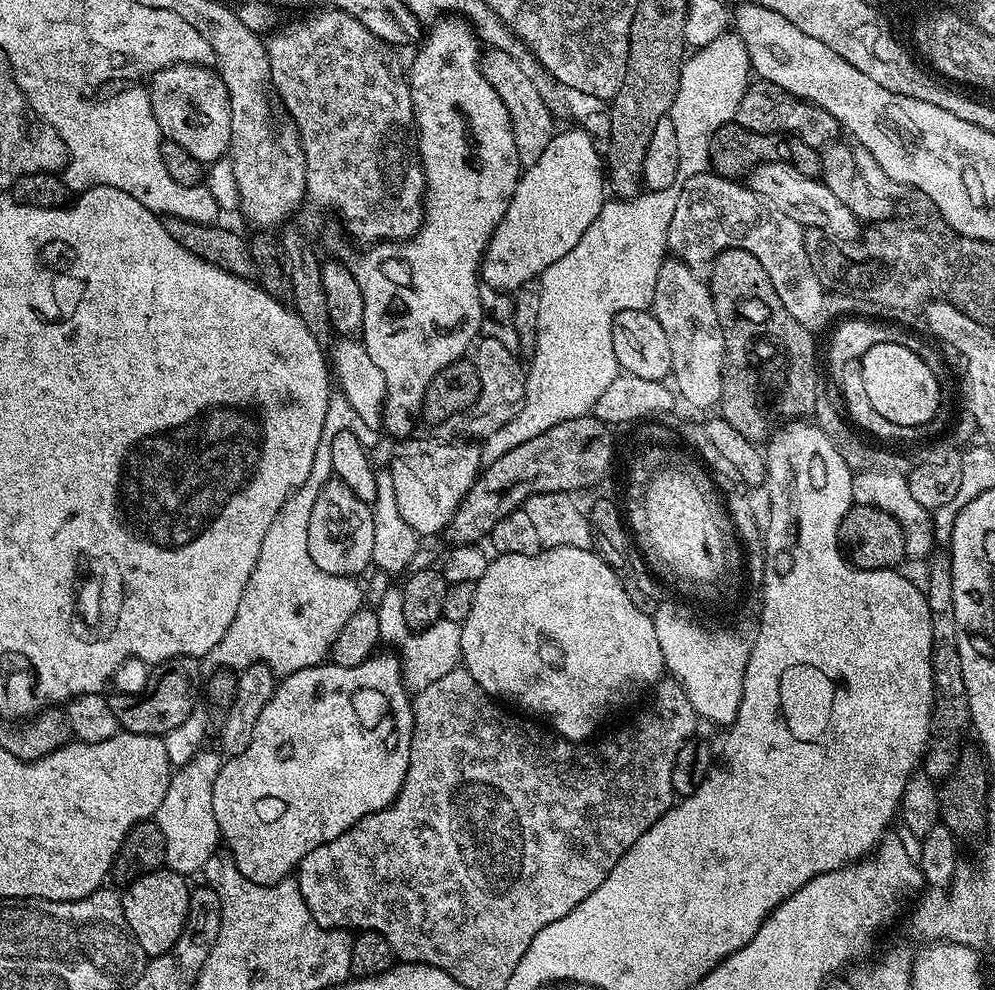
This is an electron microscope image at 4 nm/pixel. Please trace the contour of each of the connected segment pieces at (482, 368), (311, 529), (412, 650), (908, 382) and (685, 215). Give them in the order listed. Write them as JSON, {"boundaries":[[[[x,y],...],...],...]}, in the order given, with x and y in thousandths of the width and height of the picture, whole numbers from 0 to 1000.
{"boundaries":[[[[483,338],[476,347],[476,367],[482,383],[482,397],[478,405],[467,416],[456,418],[456,422],[448,422],[448,426],[433,429],[433,443],[441,448],[460,446],[478,446],[487,440],[496,438],[496,434],[505,434],[513,422],[521,418],[521,414],[527,409],[527,382],[529,379],[528,369],[519,365],[519,356],[510,352],[498,341]]],[[[332,484],[324,491],[320,499],[320,507],[316,507],[316,515],[312,519],[312,531],[310,532],[310,555],[312,564],[316,564],[316,572],[328,580],[337,582],[361,583],[361,578],[371,576],[374,570],[373,560],[375,559],[375,526],[374,514],[364,503],[352,495],[340,484]]],[[[396,592],[382,606],[382,611],[377,611],[376,617],[380,624],[380,632],[382,633],[383,647],[395,651],[397,658],[402,665],[402,681],[406,684],[406,694],[411,700],[417,701],[428,697],[428,693],[432,693],[432,689],[440,689],[440,685],[446,684],[447,681],[452,681],[452,677],[456,677],[462,670],[464,661],[464,636],[461,630],[452,628],[445,624],[437,626],[430,634],[415,636],[410,633],[408,622],[404,620],[404,600],[402,594]]],[[[890,345],[875,349],[864,366],[866,390],[870,390],[871,401],[878,414],[891,425],[904,430],[927,430],[939,422],[945,408],[943,384],[918,354]]],[[[715,172],[690,179],[682,187],[682,194],[669,231],[671,251],[678,262],[699,273],[703,267],[715,268],[720,256],[727,255],[730,248],[760,256],[760,202],[764,199],[761,194]]]]}

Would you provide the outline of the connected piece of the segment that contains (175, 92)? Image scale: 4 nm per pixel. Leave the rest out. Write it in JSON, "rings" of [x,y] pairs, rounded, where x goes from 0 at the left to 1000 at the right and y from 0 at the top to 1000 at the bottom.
{"rings":[[[172,65],[170,69],[159,71],[151,79],[149,98],[153,104],[158,130],[164,140],[179,143],[179,147],[195,156],[195,160],[199,160],[206,168],[226,161],[233,148],[233,112],[227,87],[212,68],[203,65]]]}

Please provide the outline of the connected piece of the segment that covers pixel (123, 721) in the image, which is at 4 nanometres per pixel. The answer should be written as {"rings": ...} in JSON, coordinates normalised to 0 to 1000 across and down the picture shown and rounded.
{"rings":[[[176,663],[156,672],[149,683],[142,699],[134,703],[112,704],[115,725],[119,725],[122,736],[135,741],[147,741],[164,745],[168,739],[183,733],[187,725],[198,718],[197,706],[203,703],[202,668],[195,663]]]}

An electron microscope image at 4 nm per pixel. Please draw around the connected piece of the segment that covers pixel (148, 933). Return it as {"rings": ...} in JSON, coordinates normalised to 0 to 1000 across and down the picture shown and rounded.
{"rings":[[[168,875],[139,887],[124,898],[121,910],[127,923],[127,931],[139,956],[143,956],[150,968],[167,964],[167,960],[171,960],[171,956],[179,952],[187,935],[190,900],[190,890],[178,881],[171,880]]]}

